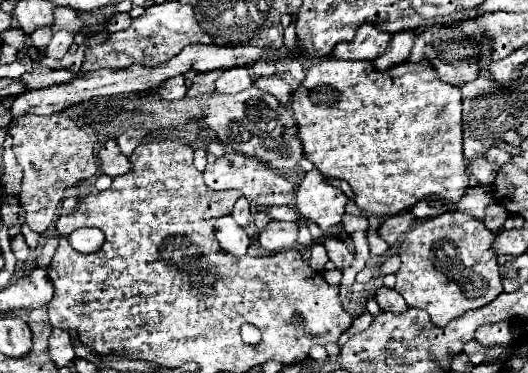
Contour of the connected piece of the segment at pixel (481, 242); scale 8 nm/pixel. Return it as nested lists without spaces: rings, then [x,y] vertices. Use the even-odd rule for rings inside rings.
[[[445,212],[437,218],[429,218],[417,224],[405,234],[399,246],[401,268],[395,274],[397,276],[395,290],[405,298],[405,302],[411,308],[427,310],[435,326],[447,326],[449,320],[465,314],[467,310],[485,306],[487,302],[495,300],[503,292],[501,274],[497,266],[497,254],[493,252],[493,240],[495,240],[495,234],[487,230],[483,222],[461,212]]]

